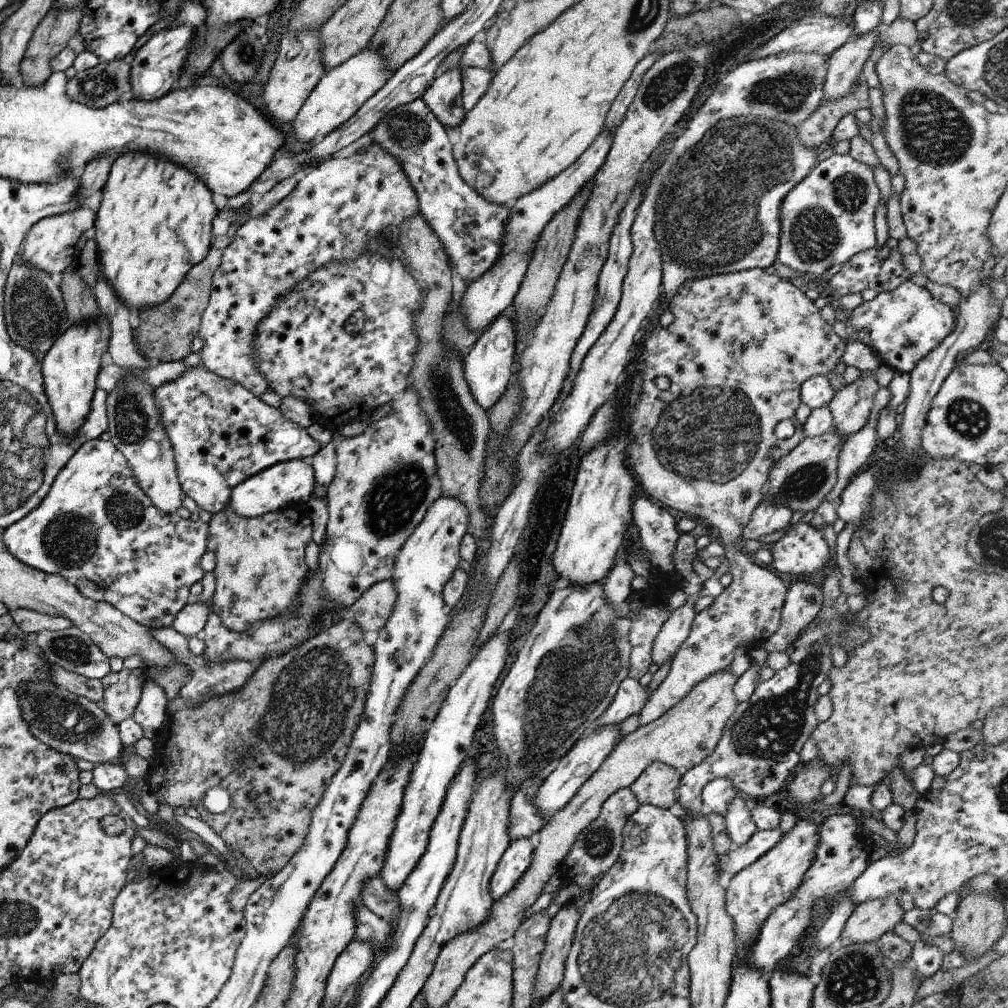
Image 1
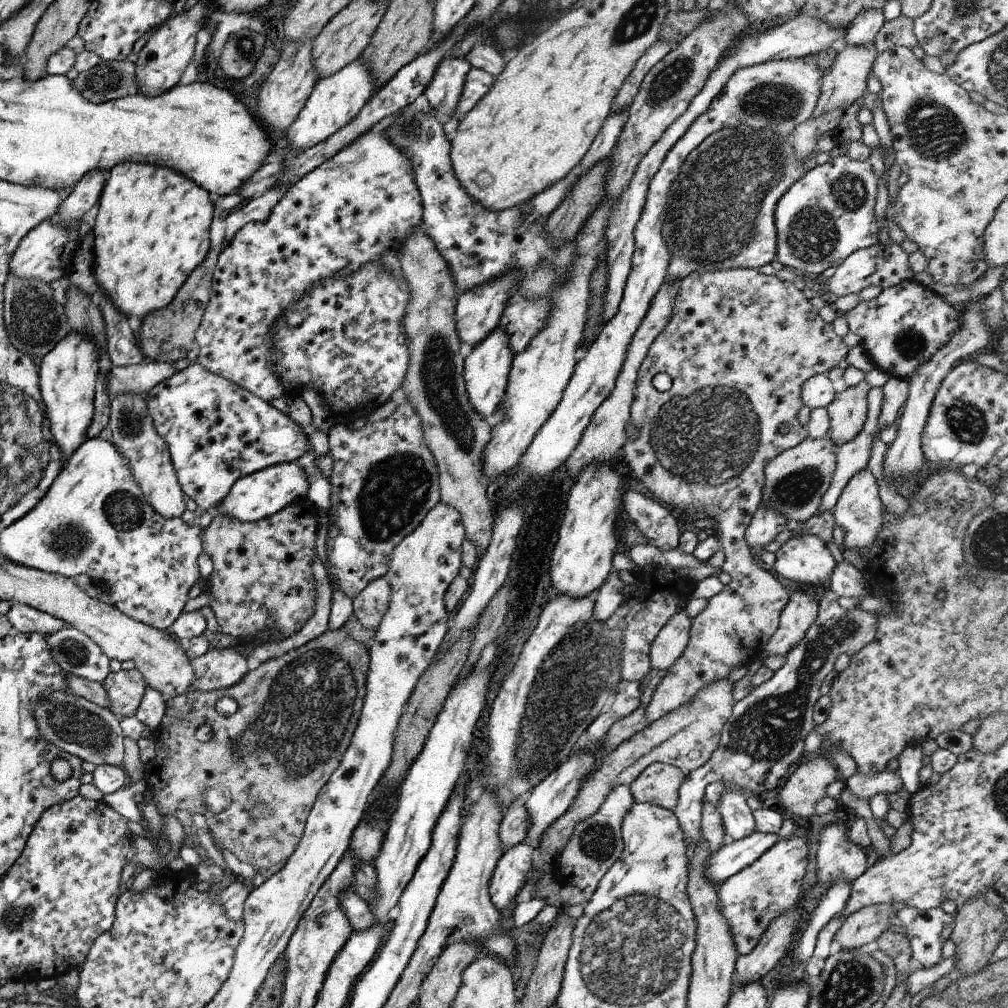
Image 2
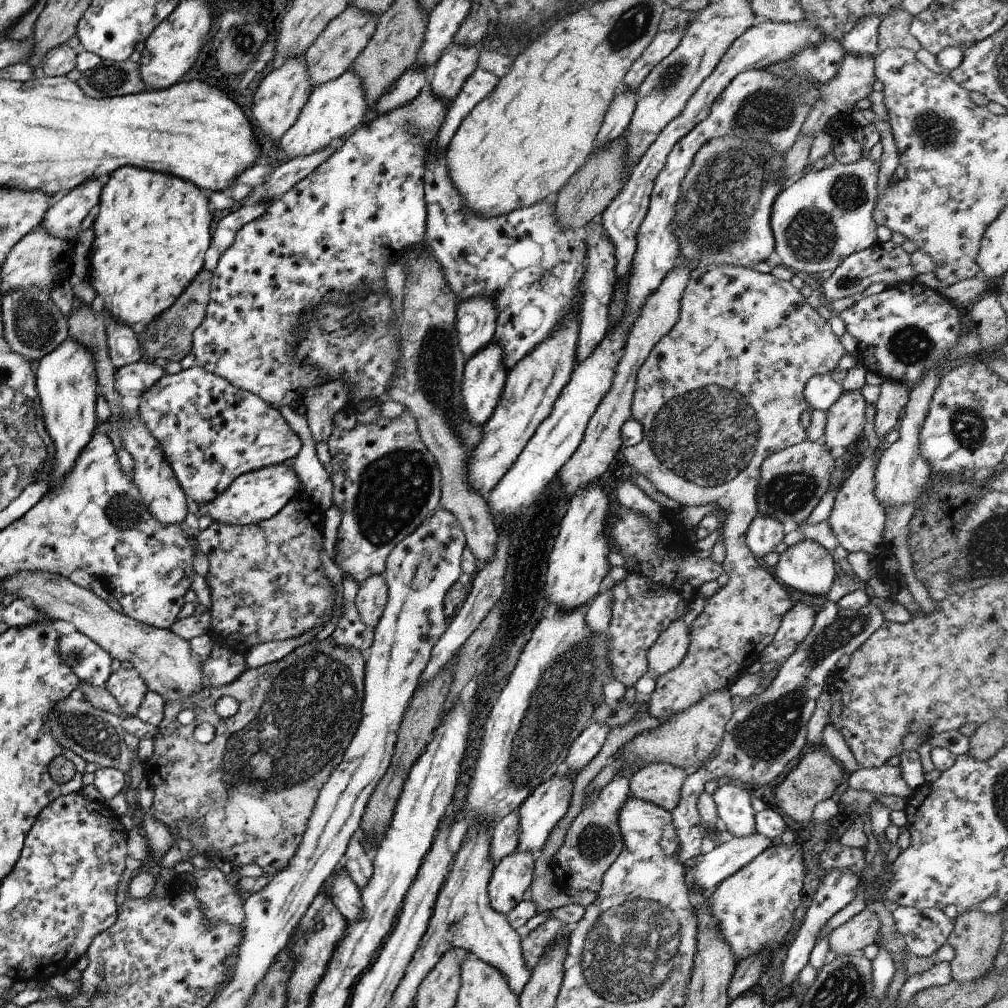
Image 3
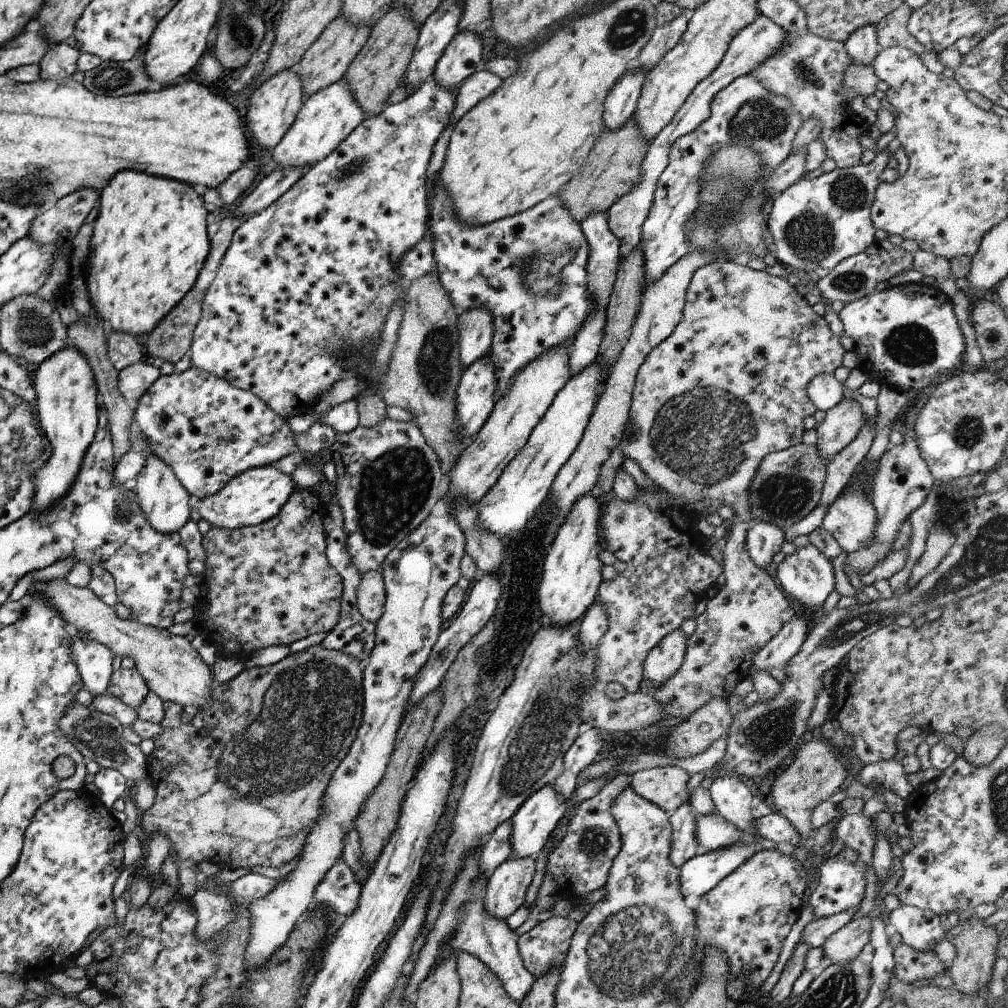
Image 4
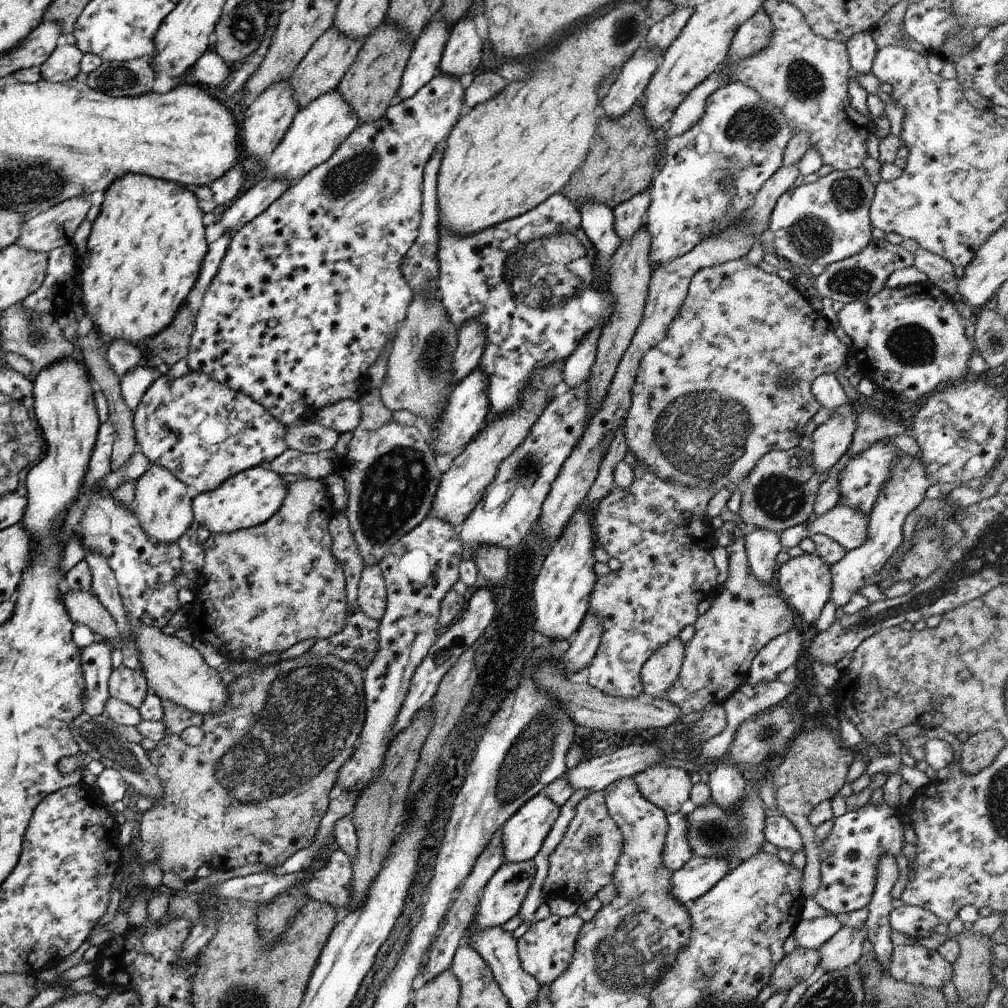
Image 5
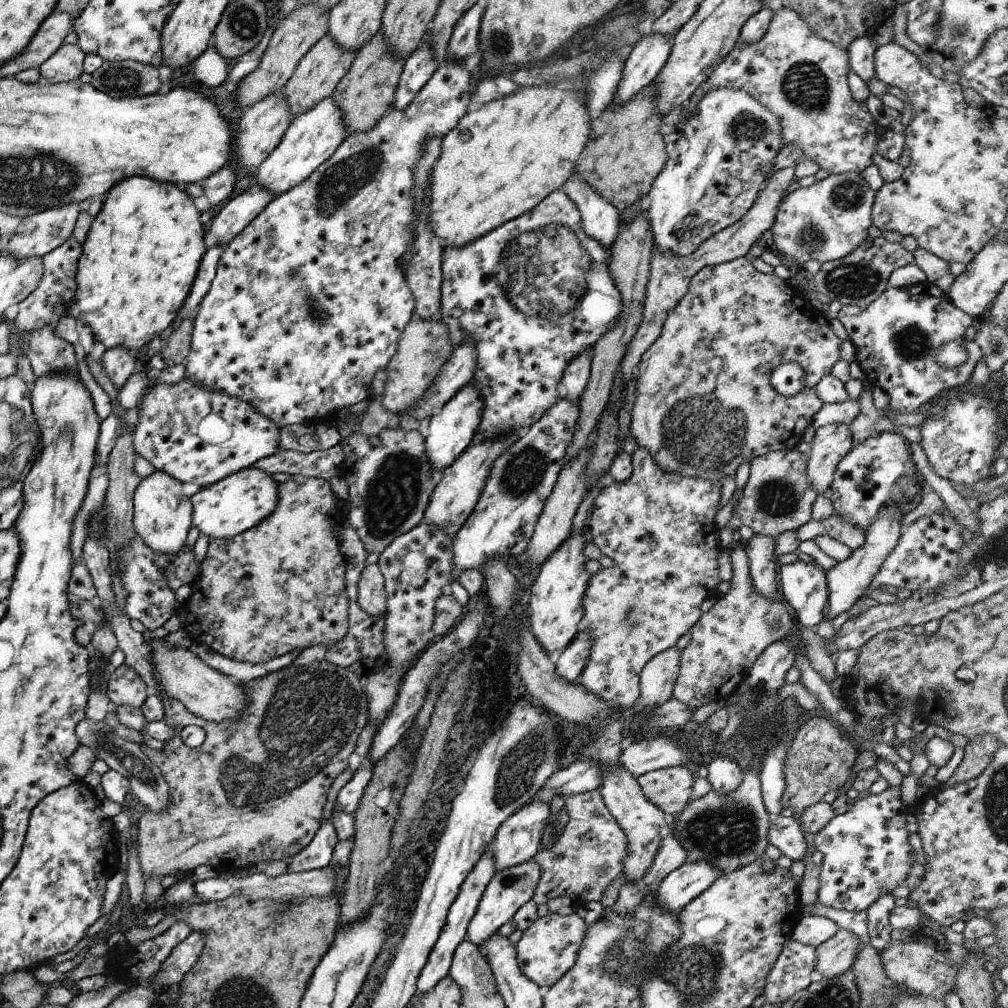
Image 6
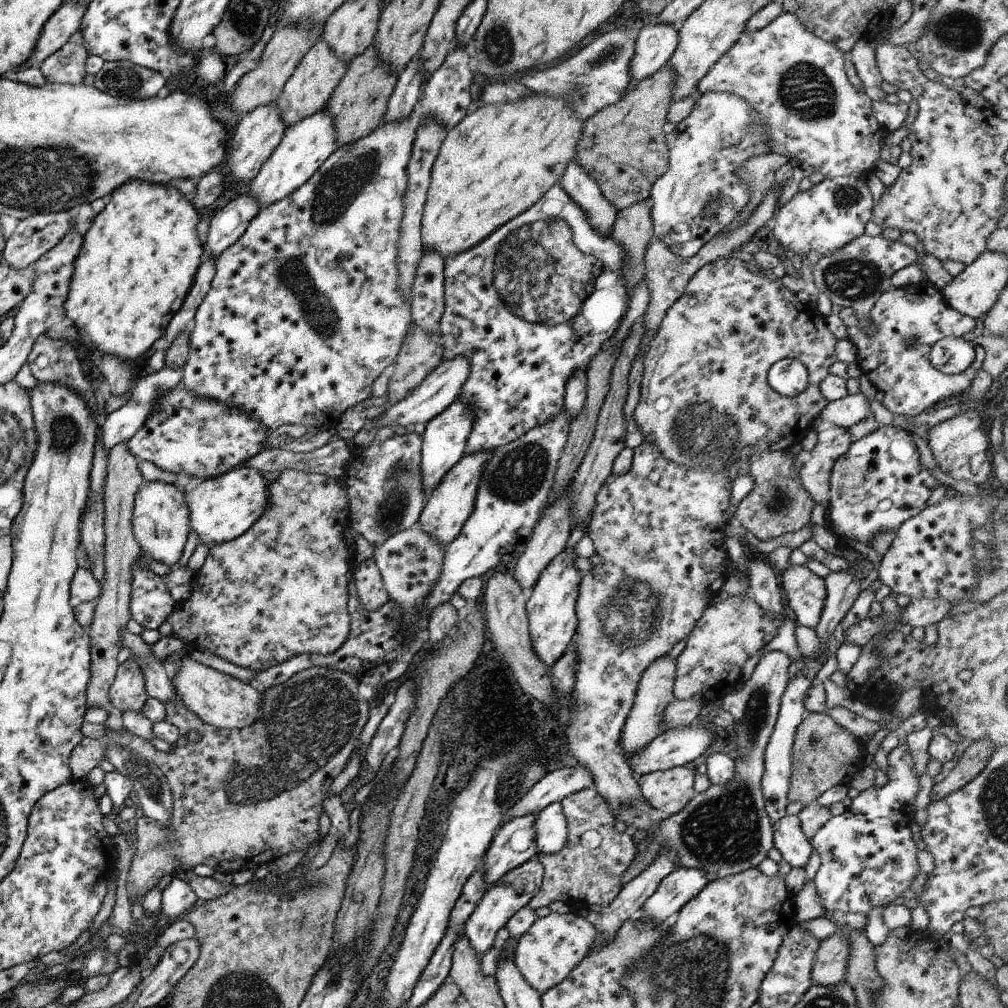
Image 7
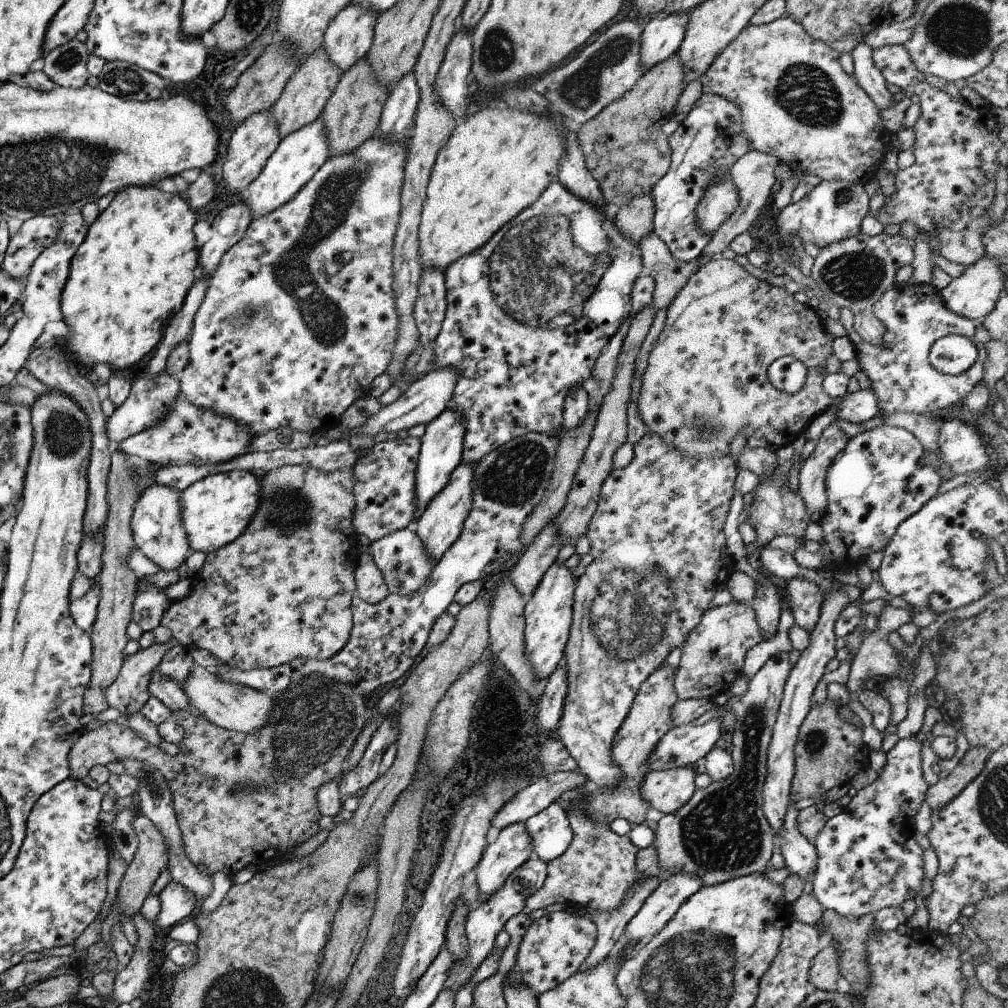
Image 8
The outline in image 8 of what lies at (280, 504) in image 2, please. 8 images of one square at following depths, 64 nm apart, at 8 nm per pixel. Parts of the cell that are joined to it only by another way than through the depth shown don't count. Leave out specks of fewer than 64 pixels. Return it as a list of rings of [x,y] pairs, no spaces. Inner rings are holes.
[[[246,470],[215,472],[180,491],[181,522],[191,550],[198,550],[207,555],[208,552],[233,542],[245,530],[258,507],[258,480],[251,471]]]

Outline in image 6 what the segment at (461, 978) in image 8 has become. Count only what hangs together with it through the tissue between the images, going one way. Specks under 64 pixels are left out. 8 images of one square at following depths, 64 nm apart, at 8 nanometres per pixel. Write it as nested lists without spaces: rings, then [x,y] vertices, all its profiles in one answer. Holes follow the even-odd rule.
[[[533,859],[495,871],[482,892],[475,914],[468,922],[465,940],[479,946],[484,943],[485,939],[497,932],[503,923],[511,921],[517,909],[532,898],[540,877],[539,872],[540,866]]]

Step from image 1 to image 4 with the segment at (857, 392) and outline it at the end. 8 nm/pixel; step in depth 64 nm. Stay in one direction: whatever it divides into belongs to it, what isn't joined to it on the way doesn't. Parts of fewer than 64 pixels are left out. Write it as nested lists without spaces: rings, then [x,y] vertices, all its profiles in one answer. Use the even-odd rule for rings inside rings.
[[[842,398],[833,408],[825,411],[822,422],[816,425],[816,449],[827,462],[845,448],[864,425],[864,414],[854,399]]]

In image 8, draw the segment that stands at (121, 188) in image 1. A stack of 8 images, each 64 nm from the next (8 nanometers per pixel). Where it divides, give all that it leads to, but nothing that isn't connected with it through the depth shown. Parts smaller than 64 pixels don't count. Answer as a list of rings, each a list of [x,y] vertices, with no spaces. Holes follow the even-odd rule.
[[[131,185],[117,191],[108,206],[97,215],[97,218],[87,227],[85,236],[82,238],[81,244],[77,247],[73,258],[69,265],[69,272],[66,283],[64,284],[60,296],[60,308],[62,312],[62,320],[65,321],[71,336],[59,340],[64,347],[65,352],[75,355],[73,362],[82,365],[94,366],[99,364],[107,364],[111,372],[123,370],[137,362],[142,356],[145,356],[149,350],[153,350],[155,345],[162,337],[163,331],[167,326],[168,320],[182,307],[182,302],[186,292],[194,281],[194,268],[197,266],[198,249],[195,247],[195,237],[191,228],[195,224],[195,212],[184,198],[177,192],[168,193],[149,185]]]

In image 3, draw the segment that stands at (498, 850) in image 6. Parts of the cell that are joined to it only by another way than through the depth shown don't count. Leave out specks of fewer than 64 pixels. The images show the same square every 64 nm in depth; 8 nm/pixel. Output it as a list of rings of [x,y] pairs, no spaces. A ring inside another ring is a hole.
[[[561,767],[557,774],[550,776],[544,783],[538,784],[529,796],[520,804],[519,814],[519,834],[516,848],[520,851],[529,851],[536,855],[541,850],[544,842],[553,830],[553,826],[559,822],[559,819],[567,812],[569,798],[571,798],[571,788],[576,772]]]

